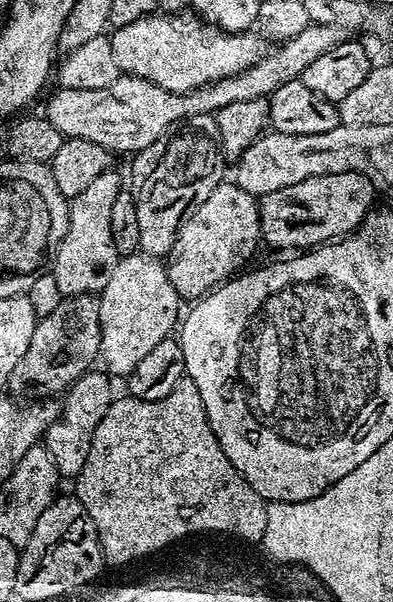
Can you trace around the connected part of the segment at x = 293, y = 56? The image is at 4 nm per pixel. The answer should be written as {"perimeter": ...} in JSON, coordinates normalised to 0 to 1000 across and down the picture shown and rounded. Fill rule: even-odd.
{"perimeter":[[[791,38],[771,55],[718,70],[697,80],[700,85],[687,83],[618,121],[598,121],[575,131],[529,138],[524,145],[478,151],[473,158],[435,154],[351,125],[313,121],[290,138],[272,141],[272,148],[145,148],[127,161],[109,191],[160,226],[242,234],[280,254],[346,254],[374,248],[374,241],[392,238],[427,211],[461,198],[550,188],[567,181],[567,174],[588,174],[588,168],[639,168],[695,158],[710,141],[730,141],[730,135],[763,131],[771,115],[781,115],[791,101],[807,100],[819,88],[852,81],[852,75],[880,70],[880,65],[883,53],[868,45]]]}

